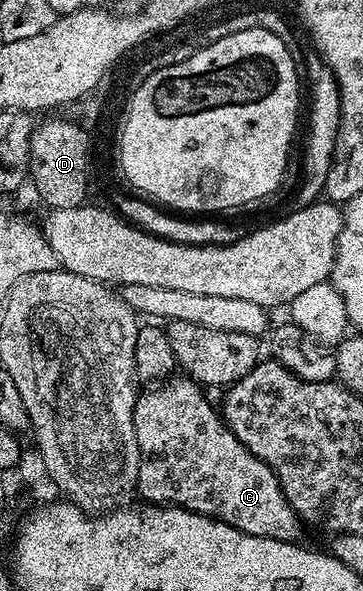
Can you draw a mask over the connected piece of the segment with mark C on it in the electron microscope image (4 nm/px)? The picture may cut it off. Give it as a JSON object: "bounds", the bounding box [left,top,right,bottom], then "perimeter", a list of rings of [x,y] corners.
{"bounds":[133,378,303,542],"perimeter":[[[169,378],[164,382],[158,383],[156,386],[149,386],[149,388],[140,393],[135,402],[135,410],[133,411],[133,421],[135,422],[135,438],[139,442],[139,474],[137,475],[137,487],[135,489],[136,495],[141,495],[142,501],[151,504],[160,504],[162,506],[176,506],[178,508],[185,508],[189,512],[198,512],[204,516],[210,516],[216,520],[227,522],[231,526],[235,526],[239,530],[243,530],[252,536],[266,536],[267,538],[275,538],[276,540],[288,540],[290,542],[300,541],[302,538],[301,531],[303,525],[301,520],[297,517],[297,511],[290,506],[287,498],[281,489],[277,475],[270,470],[268,464],[265,464],[259,458],[255,458],[255,454],[251,454],[247,450],[247,446],[243,446],[243,442],[239,442],[239,438],[235,438],[232,430],[225,425],[222,413],[217,412],[209,405],[209,400],[204,396],[202,385],[188,379]]]}

